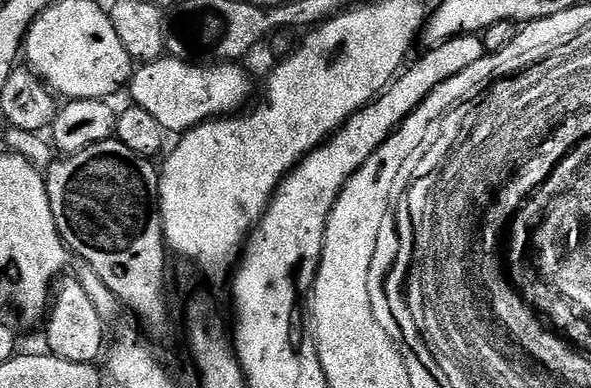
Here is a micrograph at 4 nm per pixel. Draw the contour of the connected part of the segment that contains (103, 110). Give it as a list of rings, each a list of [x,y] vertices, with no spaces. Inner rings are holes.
[[[76,98],[65,103],[66,107],[59,109],[54,115],[52,131],[52,145],[55,151],[63,155],[84,152],[84,148],[92,148],[92,144],[109,142],[116,135],[117,141],[124,144],[124,148],[132,148],[142,158],[157,159],[157,154],[163,153],[162,145],[168,138],[167,131],[163,130],[160,120],[156,120],[144,108],[130,104],[127,110],[118,118],[114,126],[114,110],[109,101],[101,98]],[[114,130],[118,134],[114,134]]]

